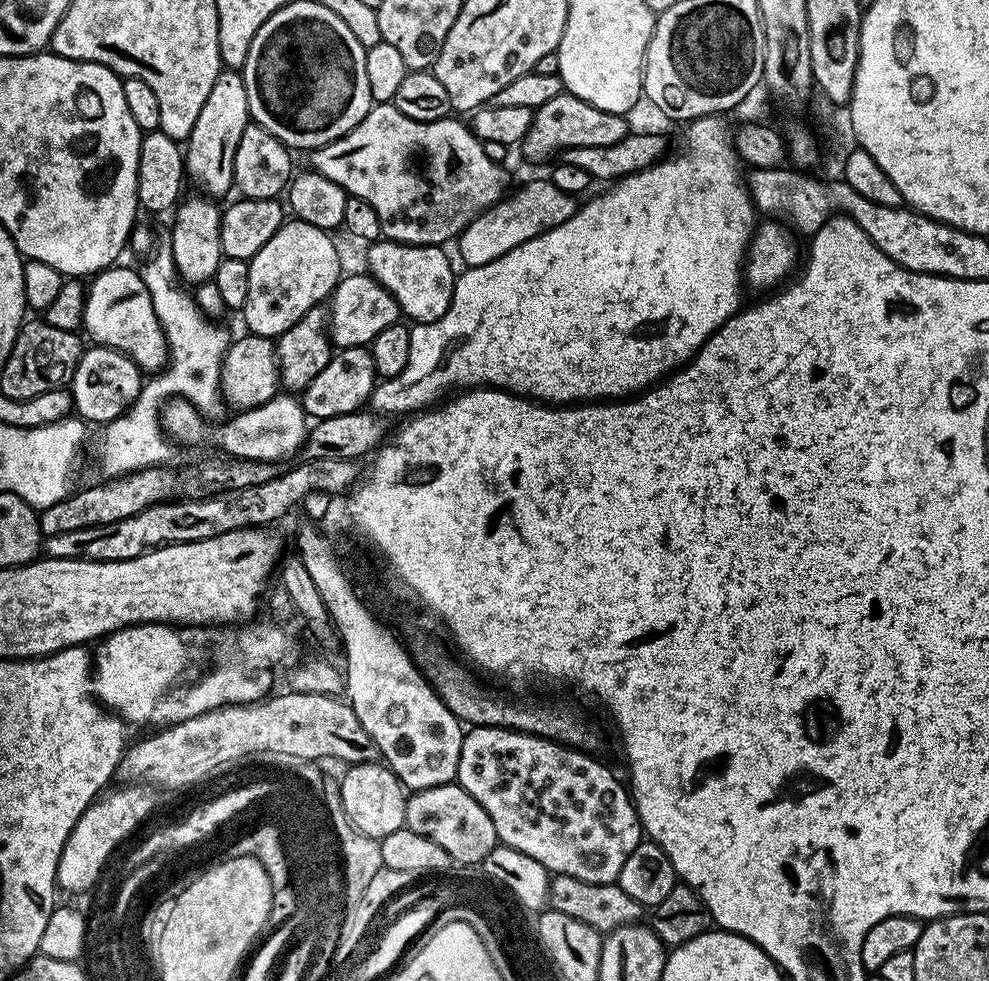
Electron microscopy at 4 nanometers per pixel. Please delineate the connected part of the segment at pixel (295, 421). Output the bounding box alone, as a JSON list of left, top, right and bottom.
[212,392,310,463]

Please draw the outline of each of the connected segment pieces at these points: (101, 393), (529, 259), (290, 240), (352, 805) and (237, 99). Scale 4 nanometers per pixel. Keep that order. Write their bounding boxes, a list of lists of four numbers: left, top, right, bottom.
[[70,346,142,426],[367,114,758,418],[242,218,342,337],[338,763,408,841],[184,70,250,198]]

